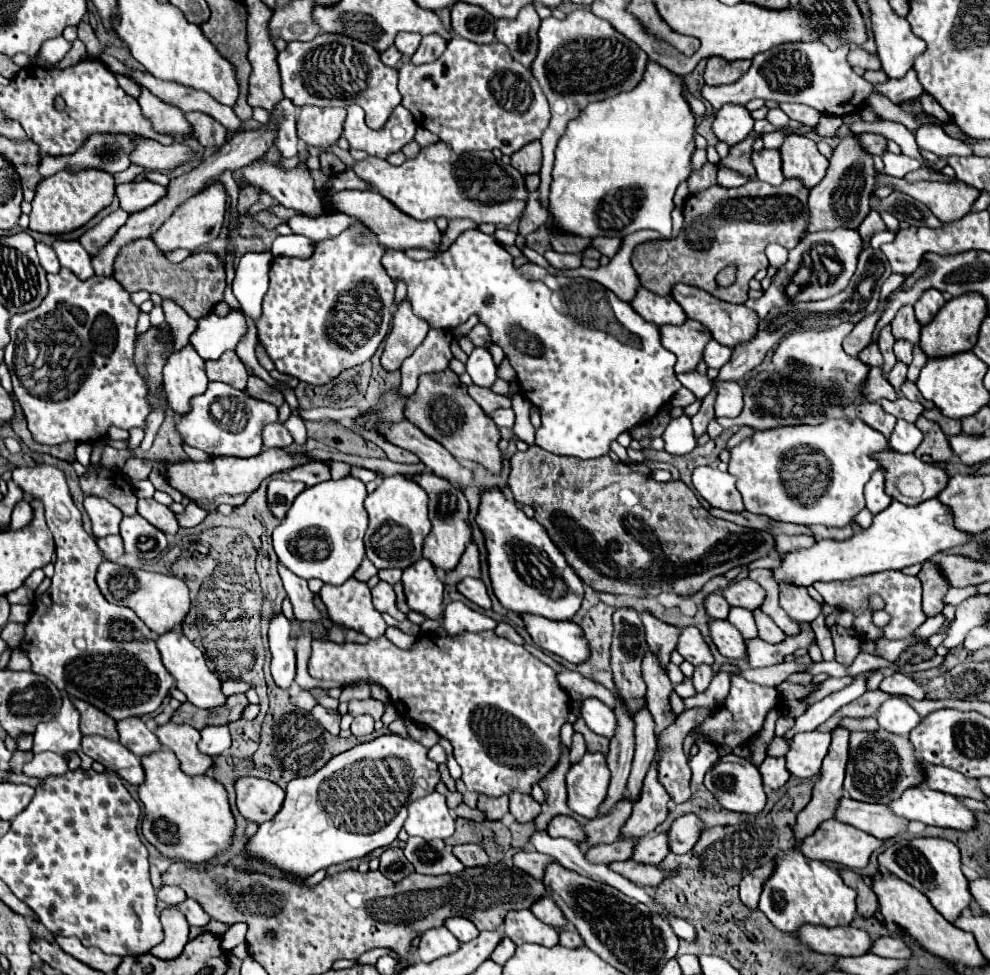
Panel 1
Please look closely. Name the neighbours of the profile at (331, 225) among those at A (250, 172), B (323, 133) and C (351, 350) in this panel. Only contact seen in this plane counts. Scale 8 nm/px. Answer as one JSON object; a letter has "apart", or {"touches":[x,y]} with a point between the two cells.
{"A":{"touches":[312,216]},"B":"apart","C":{"touches":[337,234]}}

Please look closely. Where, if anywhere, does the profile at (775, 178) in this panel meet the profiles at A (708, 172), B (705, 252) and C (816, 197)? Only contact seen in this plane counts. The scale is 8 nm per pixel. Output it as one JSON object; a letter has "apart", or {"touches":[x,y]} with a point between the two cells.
{"A":"apart","B":{"touches":[771,184]},"C":"apart"}

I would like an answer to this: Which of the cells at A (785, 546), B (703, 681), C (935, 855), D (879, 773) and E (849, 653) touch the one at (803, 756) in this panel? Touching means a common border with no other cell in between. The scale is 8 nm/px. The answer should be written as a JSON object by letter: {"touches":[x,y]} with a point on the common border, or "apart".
{"A":"apart","B":"apart","C":"apart","D":"apart","E":"apart"}

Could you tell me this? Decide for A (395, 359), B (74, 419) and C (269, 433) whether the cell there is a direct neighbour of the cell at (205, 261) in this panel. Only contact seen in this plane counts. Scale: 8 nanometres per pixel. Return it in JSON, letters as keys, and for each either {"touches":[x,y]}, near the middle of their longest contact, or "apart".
{"A":"apart","B":{"touches":[120,283]},"C":"apart"}

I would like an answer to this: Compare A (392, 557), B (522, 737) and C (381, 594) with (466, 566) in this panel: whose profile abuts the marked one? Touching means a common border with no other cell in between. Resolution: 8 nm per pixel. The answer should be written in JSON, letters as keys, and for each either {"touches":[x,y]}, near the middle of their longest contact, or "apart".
{"A":"apart","B":"apart","C":"apart"}

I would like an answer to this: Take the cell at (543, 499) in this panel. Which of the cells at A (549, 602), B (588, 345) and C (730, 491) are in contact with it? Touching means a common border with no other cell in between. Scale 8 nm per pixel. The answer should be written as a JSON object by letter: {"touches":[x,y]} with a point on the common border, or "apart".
{"A":{"touches":[559,550]},"B":{"touches":[568,455]},"C":{"touches":[726,510]}}

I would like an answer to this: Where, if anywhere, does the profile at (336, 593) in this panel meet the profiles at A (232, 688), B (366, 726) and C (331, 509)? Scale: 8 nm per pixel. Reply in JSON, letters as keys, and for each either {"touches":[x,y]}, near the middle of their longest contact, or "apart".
{"A":"apart","B":"apart","C":{"touches":[339,584]}}

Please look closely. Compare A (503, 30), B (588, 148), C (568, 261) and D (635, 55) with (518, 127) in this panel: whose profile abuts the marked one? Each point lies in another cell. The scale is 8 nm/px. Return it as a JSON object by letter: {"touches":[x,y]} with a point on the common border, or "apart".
{"A":{"touches":[512,56]},"B":"apart","C":"apart","D":{"touches":[546,100]}}

